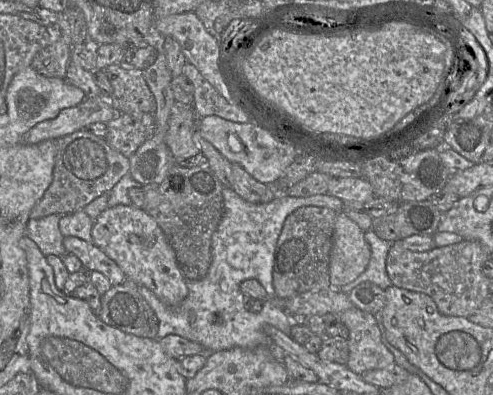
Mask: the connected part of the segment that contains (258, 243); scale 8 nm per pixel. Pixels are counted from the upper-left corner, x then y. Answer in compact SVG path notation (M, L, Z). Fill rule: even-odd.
M223 187L224 214L220 224L212 235L212 263L207 276L200 281L185 280L188 295L177 306L167 306L150 289L138 286L139 292L146 302L154 310L159 326L157 338L167 335L179 335L194 342L212 342L221 339L221 331L227 330L227 320L231 320L230 309L244 308L244 294L240 284L247 279L256 279L265 289L270 297L275 296L273 286L273 265L275 259L275 247L281 233L286 217L296 209L306 206L325 207L334 210L337 214L343 211L344 203L337 197L328 193L312 195L309 197L292 197L286 194L278 194L271 202L255 204L242 199L233 188Z

